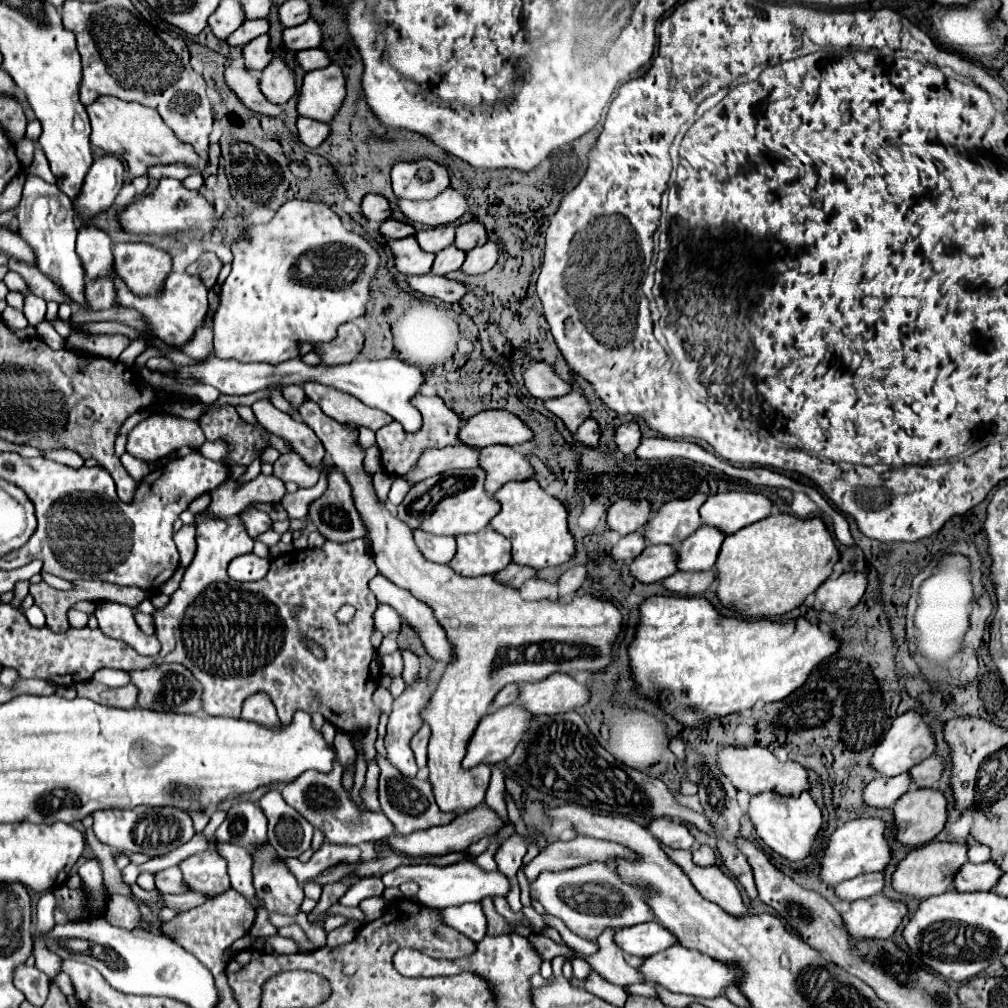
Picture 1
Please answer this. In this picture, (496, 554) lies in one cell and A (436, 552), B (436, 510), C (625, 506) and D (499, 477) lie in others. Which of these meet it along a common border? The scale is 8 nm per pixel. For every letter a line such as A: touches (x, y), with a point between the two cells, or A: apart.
A: touches (455, 551)
B: touches (472, 533)
C: apart
D: apart

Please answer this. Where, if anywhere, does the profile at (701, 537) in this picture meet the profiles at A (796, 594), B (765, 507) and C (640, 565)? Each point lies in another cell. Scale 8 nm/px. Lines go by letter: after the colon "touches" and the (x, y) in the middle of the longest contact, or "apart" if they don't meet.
A: touches (718, 552)
B: touches (714, 527)
C: touches (675, 558)

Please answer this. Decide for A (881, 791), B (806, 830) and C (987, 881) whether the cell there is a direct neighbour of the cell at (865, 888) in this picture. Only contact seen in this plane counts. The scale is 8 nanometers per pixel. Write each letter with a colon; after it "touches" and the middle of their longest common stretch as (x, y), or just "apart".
A: apart
B: apart
C: apart

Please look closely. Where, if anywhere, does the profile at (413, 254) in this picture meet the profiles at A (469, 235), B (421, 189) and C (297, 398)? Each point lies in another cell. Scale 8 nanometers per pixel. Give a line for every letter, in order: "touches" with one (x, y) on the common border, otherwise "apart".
A: apart
B: apart
C: apart

